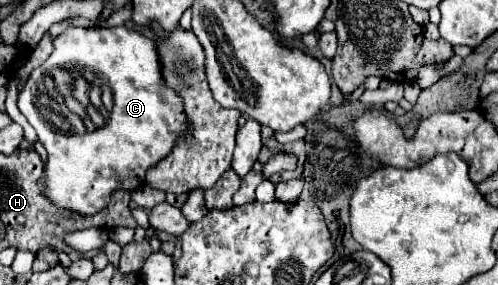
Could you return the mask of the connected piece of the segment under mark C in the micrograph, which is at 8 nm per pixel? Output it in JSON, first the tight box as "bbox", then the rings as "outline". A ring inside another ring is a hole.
{"bbox":[16,26,190,216],"outline":[[[126,26],[68,28],[54,40],[50,58],[40,68],[32,70],[18,92],[16,104],[48,152],[48,162],[44,168],[46,186],[40,190],[40,194],[58,208],[80,216],[94,216],[106,208],[112,192],[116,190],[132,192],[142,186],[148,168],[164,160],[178,140],[184,138],[190,126],[190,120],[184,112],[184,100],[180,100],[176,90],[164,84],[156,42],[138,30],[128,30]],[[68,62],[86,66],[92,72],[104,76],[114,94],[110,120],[94,132],[82,136],[54,132],[52,126],[40,116],[36,106],[38,80],[42,80],[44,72],[50,68]]]}

